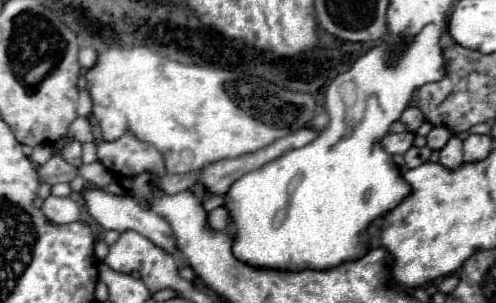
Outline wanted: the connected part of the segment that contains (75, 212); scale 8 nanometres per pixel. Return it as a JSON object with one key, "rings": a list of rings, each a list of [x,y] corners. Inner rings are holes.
{"rings":[[[48,196],[40,210],[54,224],[70,224],[70,222],[76,222],[80,216],[80,206],[72,198]]]}

